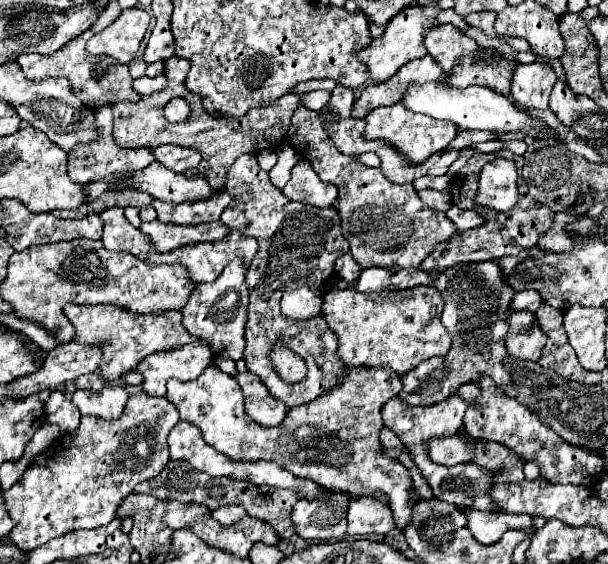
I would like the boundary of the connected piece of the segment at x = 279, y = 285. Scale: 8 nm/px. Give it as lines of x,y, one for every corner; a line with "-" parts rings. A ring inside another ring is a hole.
252,153
240,155
228,169
224,177
224,191
232,197
232,203
224,209
220,217
222,223
246,237
254,237
260,245
246,275
250,291
244,349
246,367
264,381
268,391
280,399
286,409
310,403
336,383
346,365
336,355
336,335
328,329
322,315
314,315
306,321
288,321
282,317
278,303
282,293
294,291
302,285
314,285
314,289
320,291
322,283
332,275
334,261
348,251
348,241
340,229
340,215
336,213
334,205
316,209
312,205
288,201
284,193
270,183
268,173
258,167
258,161
-
276,339
284,339
290,349
306,361
306,379
288,385
276,377
268,361
268,351

